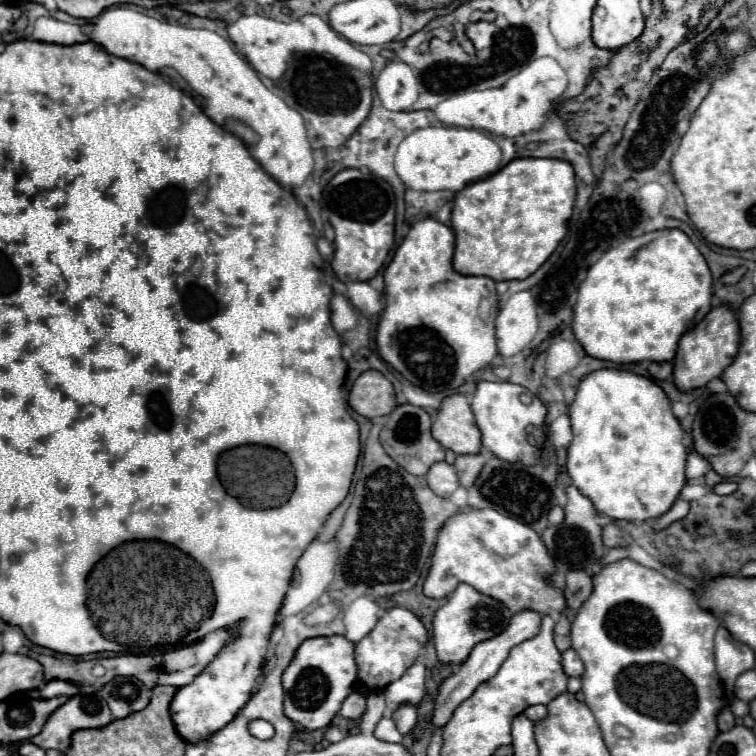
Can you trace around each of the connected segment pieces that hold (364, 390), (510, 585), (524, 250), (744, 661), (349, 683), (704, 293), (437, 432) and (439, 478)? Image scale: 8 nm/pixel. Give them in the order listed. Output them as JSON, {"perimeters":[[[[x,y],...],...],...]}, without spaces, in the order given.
{"perimeters":[[[[365,371],[351,387],[349,405],[367,419],[389,415],[395,409],[393,385],[379,371]]],[[[473,509],[453,515],[439,531],[431,569],[423,585],[423,593],[427,597],[441,599],[453,593],[459,583],[467,583],[479,593],[487,593],[489,597],[503,601],[503,605],[507,605],[511,613],[521,613],[523,609],[535,609],[541,615],[547,615],[551,609],[563,613],[567,611],[567,601],[563,589],[555,585],[555,575],[557,575],[555,561],[551,561],[551,555],[547,553],[547,547],[541,543],[541,537],[529,525],[505,517],[495,509]]],[[[513,159],[487,179],[461,189],[453,199],[451,227],[457,237],[453,267],[463,275],[485,275],[493,281],[527,279],[557,249],[567,233],[567,221],[575,203],[575,173],[567,161],[559,159]]],[[[719,625],[715,635],[715,665],[725,691],[731,693],[735,679],[755,667],[755,653],[749,645],[735,641],[731,633]]],[[[341,635],[313,637],[301,643],[291,665],[283,673],[285,715],[303,729],[325,729],[339,713],[347,695],[357,685],[357,665],[353,659],[355,645]]],[[[679,229],[627,239],[609,249],[587,273],[573,309],[573,333],[585,353],[613,363],[671,361],[677,343],[711,309],[711,271]]],[[[455,393],[443,401],[431,433],[455,455],[475,455],[481,451],[481,433],[475,425],[471,403],[465,395]]],[[[439,461],[429,469],[427,483],[429,483],[431,491],[435,495],[439,495],[439,497],[449,497],[459,487],[459,481],[457,481],[453,465],[447,465],[445,461]]]]}

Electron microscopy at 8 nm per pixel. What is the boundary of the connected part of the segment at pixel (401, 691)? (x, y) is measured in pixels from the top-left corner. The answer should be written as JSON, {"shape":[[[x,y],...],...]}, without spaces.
{"shape":[[[421,663],[411,665],[405,675],[397,681],[393,681],[387,687],[387,709],[393,711],[401,703],[413,699],[413,705],[417,705],[423,699],[425,693],[425,667]]]}

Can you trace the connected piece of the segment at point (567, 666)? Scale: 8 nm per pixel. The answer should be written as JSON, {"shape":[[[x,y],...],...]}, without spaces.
{"shape":[[[567,649],[563,653],[563,671],[569,677],[581,677],[583,675],[583,663],[581,663],[579,655],[573,649]]]}

